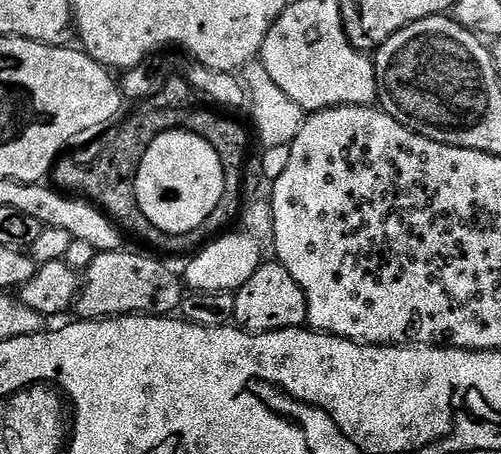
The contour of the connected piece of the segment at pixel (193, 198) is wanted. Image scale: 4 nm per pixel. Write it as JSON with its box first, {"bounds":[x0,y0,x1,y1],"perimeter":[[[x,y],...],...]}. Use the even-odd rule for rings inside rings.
{"bounds":[136,128,226,234],"perimeter":[[[168,128],[144,148],[136,177],[138,208],[163,234],[193,234],[218,208],[224,191],[226,162],[221,151],[202,136],[183,128]]]}

